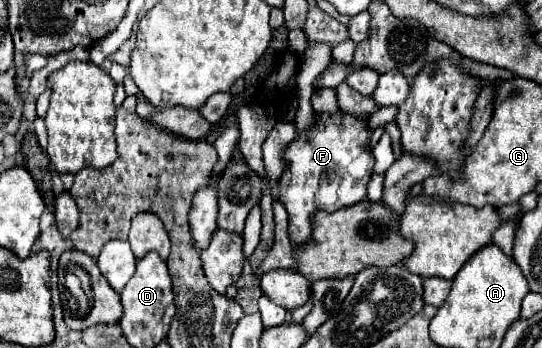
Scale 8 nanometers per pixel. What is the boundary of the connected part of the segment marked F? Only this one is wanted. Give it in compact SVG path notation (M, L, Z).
M345 111L331 113L325 127L309 139L305 133L297 133L289 143L289 149L285 149L285 173L279 177L277 201L283 203L289 213L289 239L295 247L311 239L313 215L317 211L337 211L365 199L375 165L369 143L369 117L353 117Z

